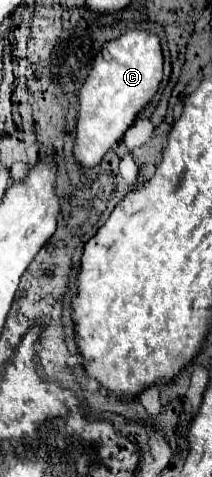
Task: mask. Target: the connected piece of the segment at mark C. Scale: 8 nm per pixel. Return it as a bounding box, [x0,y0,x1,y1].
[74,29,162,169]

